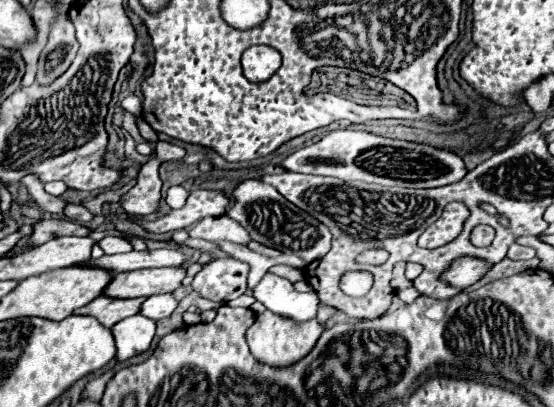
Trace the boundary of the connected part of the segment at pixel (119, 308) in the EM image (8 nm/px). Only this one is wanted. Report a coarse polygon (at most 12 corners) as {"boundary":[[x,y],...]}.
{"boundary":[[98,296],[74,314],[94,316],[104,328],[138,314],[142,298]]}

